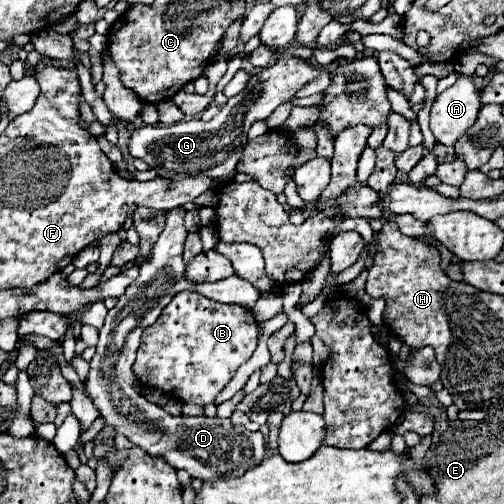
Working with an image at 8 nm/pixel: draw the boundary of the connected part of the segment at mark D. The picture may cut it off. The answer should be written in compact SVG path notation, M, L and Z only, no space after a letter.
M181 207L167 213L165 231L159 235L149 259L141 263L139 277L127 287L127 293L123 293L117 305L107 313L105 325L99 329L99 341L109 345L97 345L97 353L93 357L87 377L83 379L83 385L87 397L91 397L105 423L117 433L125 435L133 445L141 447L149 455L159 455L167 459L173 469L185 469L191 477L197 477L201 481L215 481L221 477L239 477L265 459L265 439L261 431L253 433L235 425L229 427L223 425L219 417L171 415L159 405L149 403L141 393L133 389L135 373L131 367L135 361L135 351L141 343L141 333L145 327L157 321L157 317L169 305L175 293L185 289L197 289L213 301L239 303L245 309L251 309L259 297L259 291L249 287L249 283L239 279L237 275L201 285L193 285L191 281L183 279L181 255L187 237L183 215L185 211Z

